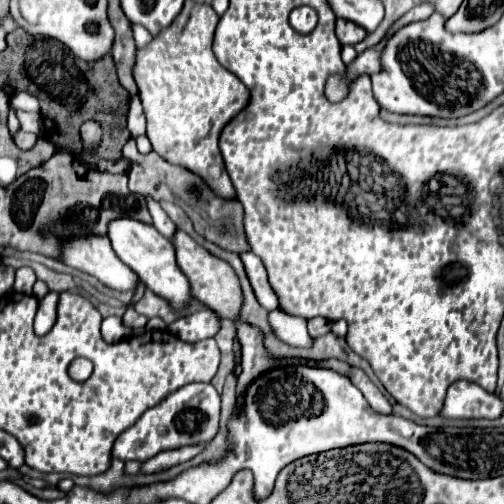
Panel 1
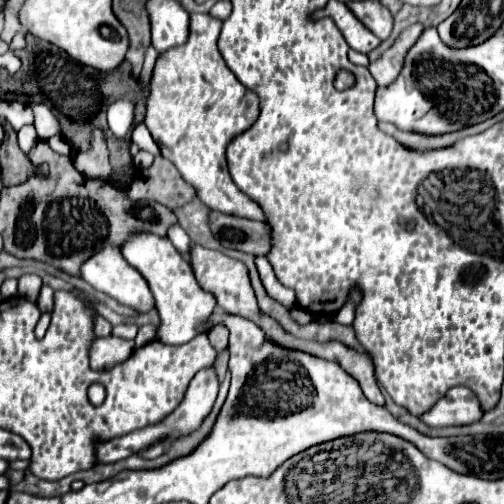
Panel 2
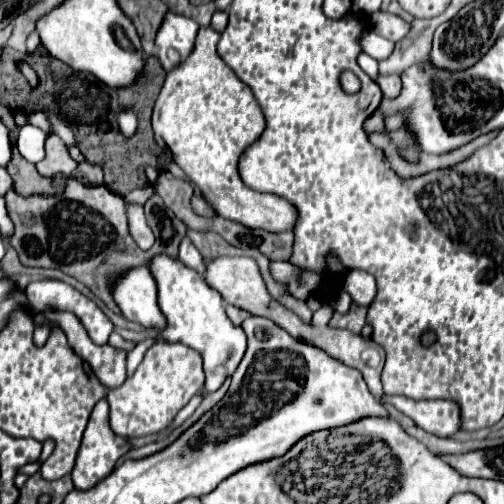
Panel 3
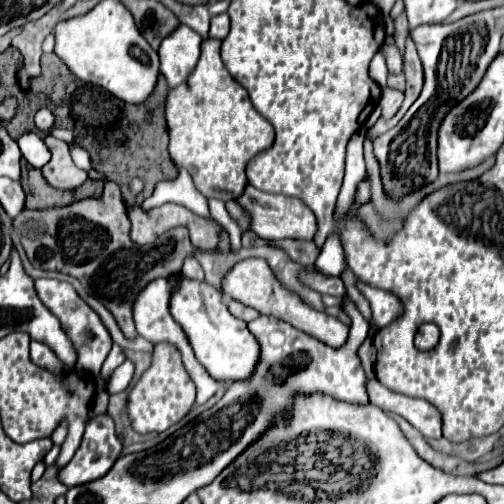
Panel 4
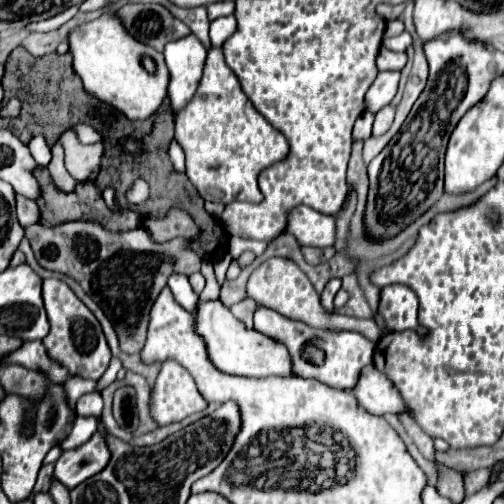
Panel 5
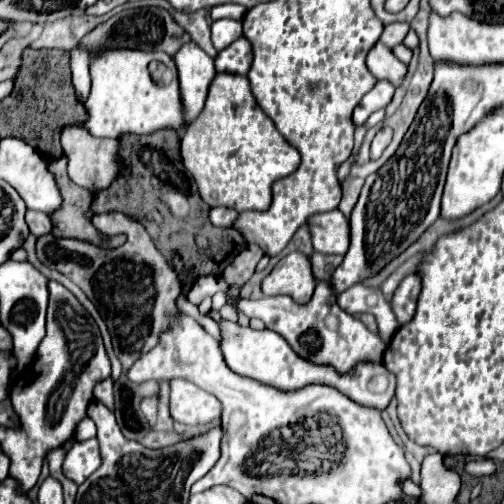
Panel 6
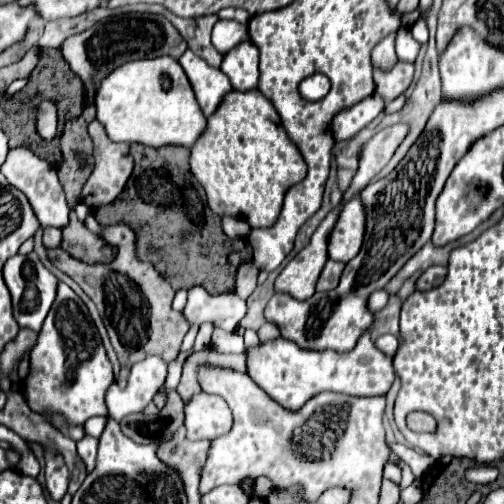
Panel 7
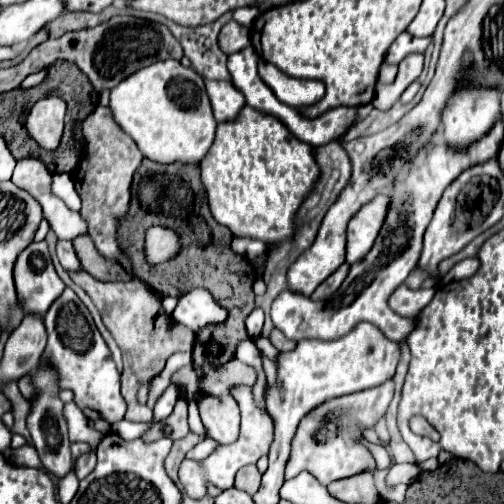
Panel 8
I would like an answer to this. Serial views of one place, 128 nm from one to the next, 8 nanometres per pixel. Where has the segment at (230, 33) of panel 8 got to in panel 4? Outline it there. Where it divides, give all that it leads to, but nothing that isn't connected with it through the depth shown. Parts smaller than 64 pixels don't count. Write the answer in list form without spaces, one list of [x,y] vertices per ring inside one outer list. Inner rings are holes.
[[[218,14],[210,20],[210,38],[224,40],[230,32],[230,16],[228,14]]]

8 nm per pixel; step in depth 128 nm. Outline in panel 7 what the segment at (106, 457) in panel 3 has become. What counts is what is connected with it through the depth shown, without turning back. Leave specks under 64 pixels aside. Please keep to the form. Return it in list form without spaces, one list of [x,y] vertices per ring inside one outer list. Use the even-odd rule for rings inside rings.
[[[86,436],[78,442],[78,454],[80,458],[84,460],[88,472],[94,468],[94,462],[96,462],[96,448],[98,448],[98,438],[92,438],[92,436]]]

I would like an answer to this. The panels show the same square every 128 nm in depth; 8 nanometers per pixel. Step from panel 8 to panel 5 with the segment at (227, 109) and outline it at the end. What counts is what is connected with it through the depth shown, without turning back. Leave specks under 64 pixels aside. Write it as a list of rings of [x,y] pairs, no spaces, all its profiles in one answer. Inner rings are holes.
[[[190,34],[168,44],[164,54],[170,70],[168,98],[172,104],[172,112],[176,114],[196,94],[206,62],[206,48],[200,44],[200,40],[196,40],[196,36]],[[172,140],[170,144],[170,160],[178,172],[184,172],[184,152],[176,140]]]

